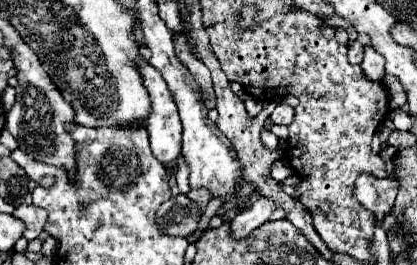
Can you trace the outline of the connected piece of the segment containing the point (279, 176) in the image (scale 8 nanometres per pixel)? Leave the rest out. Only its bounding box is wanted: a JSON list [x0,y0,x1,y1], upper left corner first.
[271,160,293,182]

